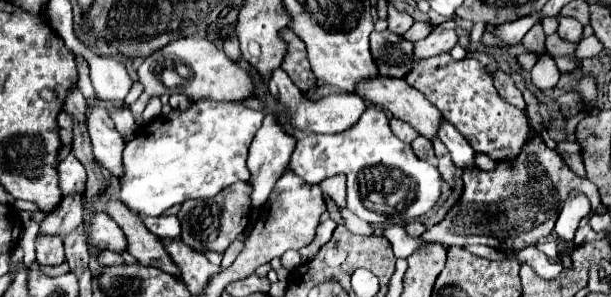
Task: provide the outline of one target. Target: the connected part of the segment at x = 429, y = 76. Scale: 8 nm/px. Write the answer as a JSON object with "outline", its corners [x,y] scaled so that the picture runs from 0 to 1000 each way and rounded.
{"outline":[[[736,182],[694,195],[664,256],[664,276],[687,303],[779,512],[812,545],[845,545],[854,492],[867,471],[871,418],[861,370],[818,337],[805,283],[805,249],[786,202],[759,195],[750,209]]]}

